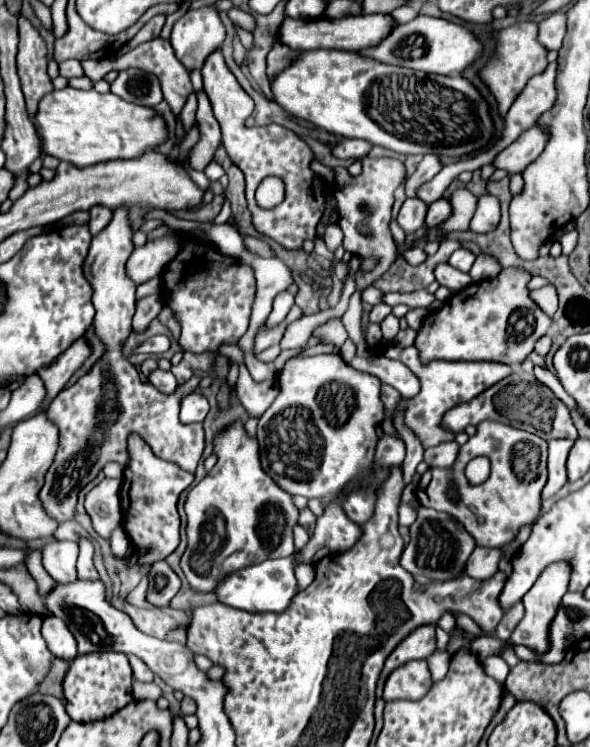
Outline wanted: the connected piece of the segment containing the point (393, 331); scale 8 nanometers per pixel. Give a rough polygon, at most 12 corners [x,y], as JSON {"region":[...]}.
{"region":[[399,318],[383,320],[383,338],[393,340],[399,332]]}

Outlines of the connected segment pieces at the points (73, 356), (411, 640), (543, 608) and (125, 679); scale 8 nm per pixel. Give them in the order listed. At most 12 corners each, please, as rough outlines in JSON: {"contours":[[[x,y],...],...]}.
{"contours":[[[79,338],[55,362],[37,372],[47,396],[39,412],[63,390],[71,374],[91,354]],[[435,624],[415,628],[387,656],[381,682],[393,668],[435,652]],[[549,564],[523,596],[509,644],[545,652],[549,622],[569,590],[571,564]],[[125,654],[71,660],[63,680],[75,722],[113,716],[133,700]]]}

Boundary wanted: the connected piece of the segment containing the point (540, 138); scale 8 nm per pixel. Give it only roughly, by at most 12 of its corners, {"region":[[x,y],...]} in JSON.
{"region":[[533,126],[495,156],[493,166],[523,172],[543,152],[547,134]]}

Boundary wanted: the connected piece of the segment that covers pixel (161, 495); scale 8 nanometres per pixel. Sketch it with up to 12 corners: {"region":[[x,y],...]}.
{"region":[[135,434],[121,504],[143,564],[179,544],[179,494],[193,474]]}

